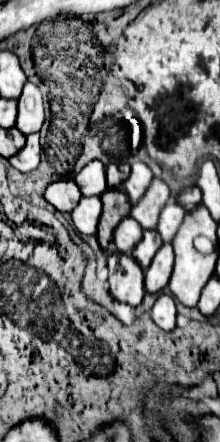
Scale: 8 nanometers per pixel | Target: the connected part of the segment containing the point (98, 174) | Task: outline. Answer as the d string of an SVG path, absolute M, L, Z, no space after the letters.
M91 161L75 175L75 183L79 185L79 189L85 197L103 195L103 191L109 189L107 177L105 177L105 165L101 161Z

